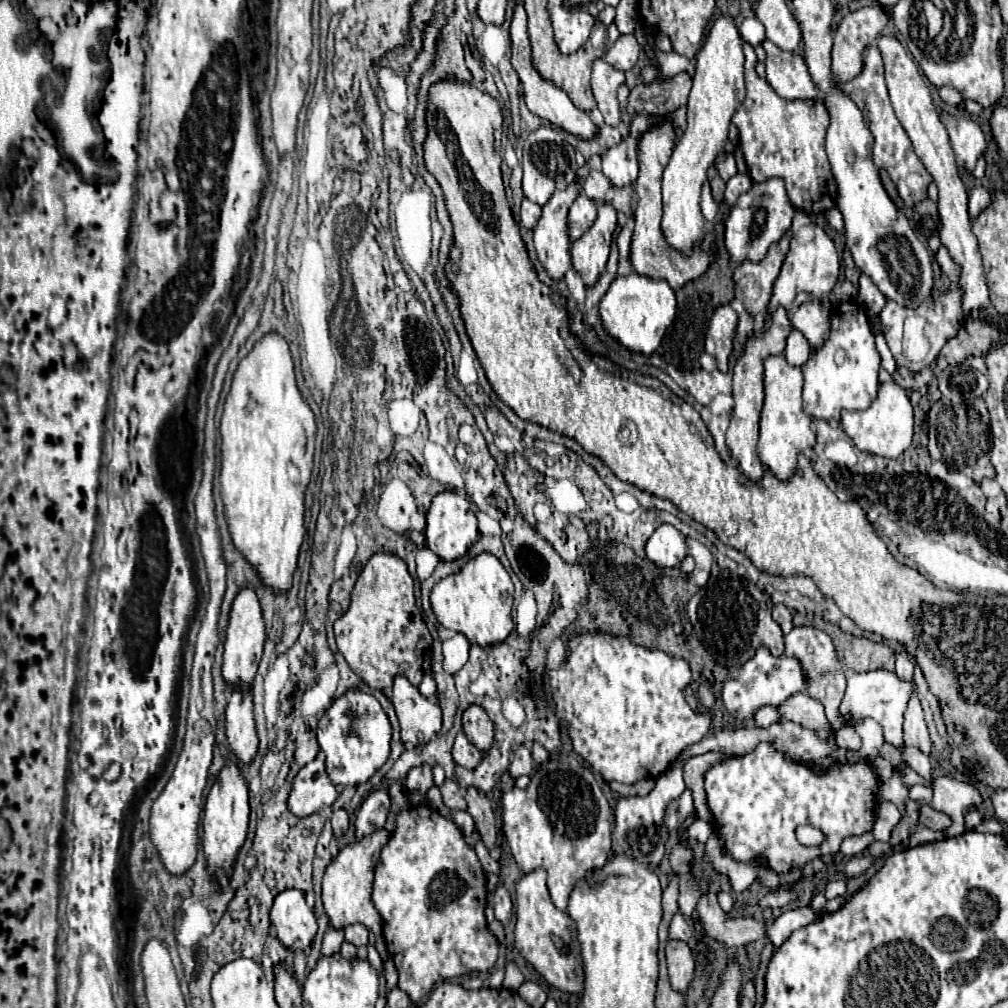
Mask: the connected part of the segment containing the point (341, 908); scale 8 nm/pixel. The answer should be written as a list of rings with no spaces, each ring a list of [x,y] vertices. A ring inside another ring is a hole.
[[[378,829],[346,845],[326,867],[324,881],[322,881],[322,901],[324,901],[324,909],[332,927],[338,929],[350,923],[364,923],[376,935],[382,931],[382,917],[378,915],[370,899],[370,887],[374,883],[374,863],[378,863],[378,855],[388,841],[390,841],[390,831]]]

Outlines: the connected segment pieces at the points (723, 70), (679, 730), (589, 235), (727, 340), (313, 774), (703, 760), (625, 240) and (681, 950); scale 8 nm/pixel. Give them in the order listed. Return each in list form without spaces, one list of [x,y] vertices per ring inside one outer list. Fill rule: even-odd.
[[[720,15],[702,49],[696,55],[696,73],[692,79],[692,91],[688,97],[688,125],[678,139],[670,163],[664,169],[662,181],[662,199],[664,199],[664,217],[662,231],[666,241],[688,253],[694,243],[704,237],[704,217],[700,213],[700,189],[706,181],[706,171],[714,163],[716,155],[724,151],[724,141],[728,137],[728,127],[734,111],[742,105],[744,95],[744,39],[736,27],[734,17]]]
[[[606,631],[576,633],[568,641],[568,651],[568,657],[558,669],[546,671],[554,713],[570,737],[574,751],[582,755],[606,783],[636,783],[640,779],[654,779],[668,769],[682,749],[698,743],[698,739],[710,731],[712,713],[694,711],[684,699],[684,689],[692,677],[686,659],[636,645],[624,635],[612,635]]]
[[[604,203],[600,205],[598,217],[592,227],[572,243],[572,265],[580,273],[586,287],[594,287],[606,271],[606,261],[610,255],[610,245],[616,227],[616,209],[610,203]]]
[[[722,305],[714,311],[706,333],[704,349],[708,355],[716,359],[716,365],[722,373],[728,371],[728,357],[732,353],[736,323],[738,323],[738,315],[734,313],[734,309],[730,305]]]
[[[324,755],[316,757],[294,777],[294,787],[288,797],[288,807],[298,817],[316,813],[322,807],[330,807],[338,799],[338,789],[330,781],[324,765]]]
[[[704,753],[704,755],[698,755],[698,757],[692,757],[686,761],[684,765],[684,771],[686,771],[686,787],[692,791],[692,797],[694,801],[700,801],[700,813],[704,813],[704,819],[712,821],[712,815],[708,813],[708,807],[706,807],[706,791],[704,791],[704,773],[724,761],[728,755],[718,755],[718,753]]]
[[[632,221],[626,223],[618,235],[618,249],[620,249],[620,259],[630,263],[630,245],[632,245]]]
[[[668,941],[666,945],[666,961],[668,961],[668,975],[670,985],[674,991],[688,991],[692,977],[694,977],[694,957],[686,941]]]

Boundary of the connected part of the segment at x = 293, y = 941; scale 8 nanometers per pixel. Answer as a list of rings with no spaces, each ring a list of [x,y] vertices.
[[[286,889],[274,899],[270,921],[282,945],[290,951],[308,949],[318,929],[314,913],[306,905],[304,893],[298,889]]]

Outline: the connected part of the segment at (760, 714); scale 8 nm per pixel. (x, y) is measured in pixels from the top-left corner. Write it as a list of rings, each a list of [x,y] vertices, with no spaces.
[[[760,707],[756,713],[754,713],[754,721],[756,721],[756,725],[760,725],[760,727],[768,727],[770,723],[774,723],[774,721],[778,721],[780,719],[780,715],[776,713],[776,707]]]

